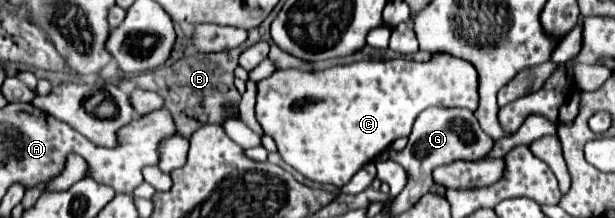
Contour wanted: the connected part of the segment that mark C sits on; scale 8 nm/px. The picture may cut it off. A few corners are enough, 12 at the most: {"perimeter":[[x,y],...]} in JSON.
{"perimeter":[[451,54],[257,82],[257,120],[343,188],[429,106],[477,108]]}

